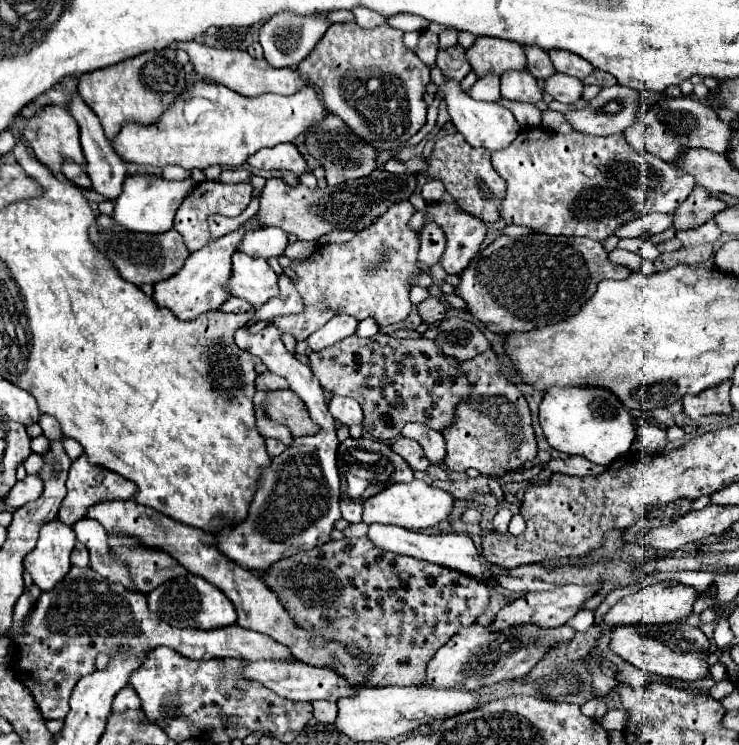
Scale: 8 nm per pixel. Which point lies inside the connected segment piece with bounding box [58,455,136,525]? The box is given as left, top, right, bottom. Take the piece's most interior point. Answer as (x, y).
(86, 484)

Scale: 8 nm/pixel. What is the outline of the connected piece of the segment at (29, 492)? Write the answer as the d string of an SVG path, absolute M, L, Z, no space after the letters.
M28 475L24 481L18 481L12 491L8 491L8 499L4 499L4 505L8 509L18 509L36 497L42 495L42 481L38 475Z

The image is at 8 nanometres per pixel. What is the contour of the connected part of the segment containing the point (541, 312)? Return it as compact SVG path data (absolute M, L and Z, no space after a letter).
M544 233L528 237L502 235L486 245L462 271L456 295L464 299L468 313L492 333L526 333L576 315L600 281L624 279L628 275L628 267L610 263L602 243L588 237L552 237Z

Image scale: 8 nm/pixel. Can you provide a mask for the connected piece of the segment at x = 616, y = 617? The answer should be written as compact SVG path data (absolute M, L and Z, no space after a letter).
M656 583L656 585L646 585L636 593L630 593L622 597L606 615L604 623L614 627L614 625L632 625L632 623L652 623L652 625L662 625L662 623L674 623L682 621L692 613L694 601L698 599L698 593L690 585L682 583Z

